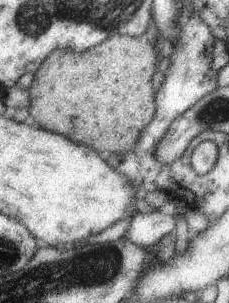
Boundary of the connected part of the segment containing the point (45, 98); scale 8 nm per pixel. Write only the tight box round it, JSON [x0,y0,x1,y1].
[30,36,158,152]

